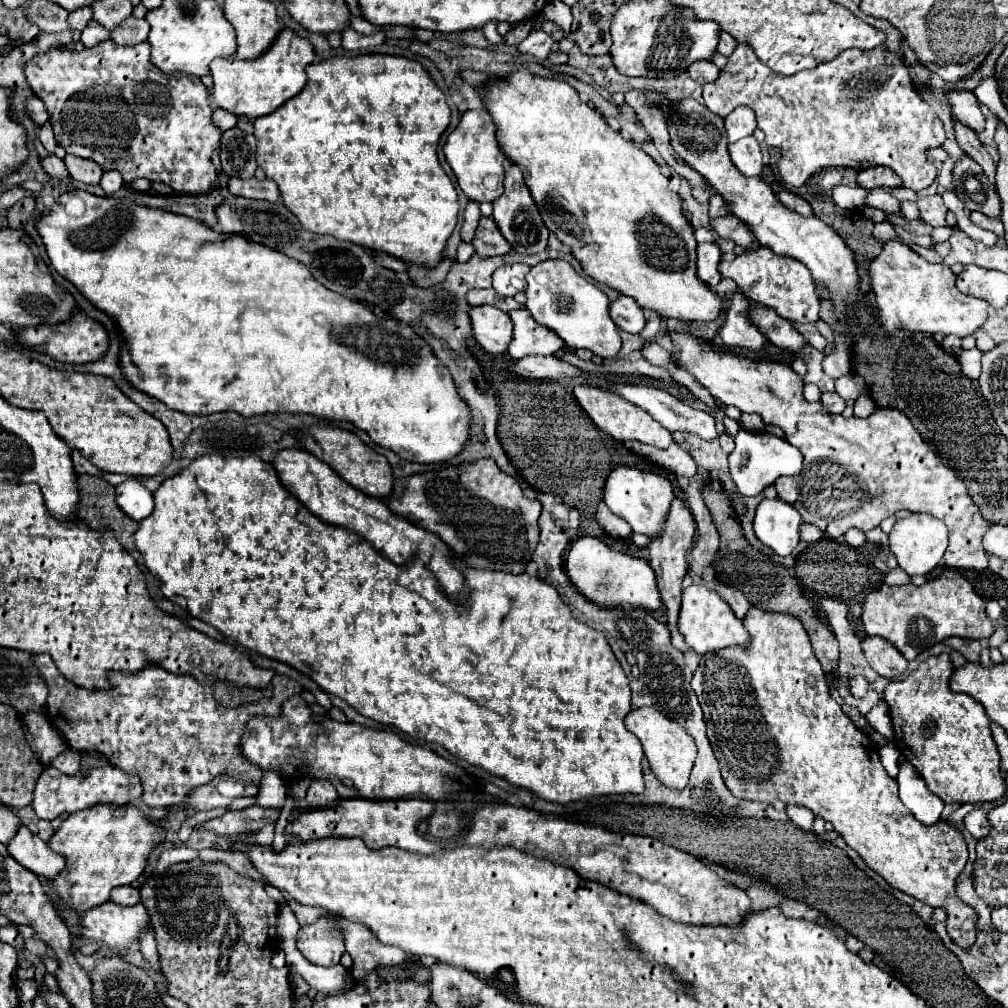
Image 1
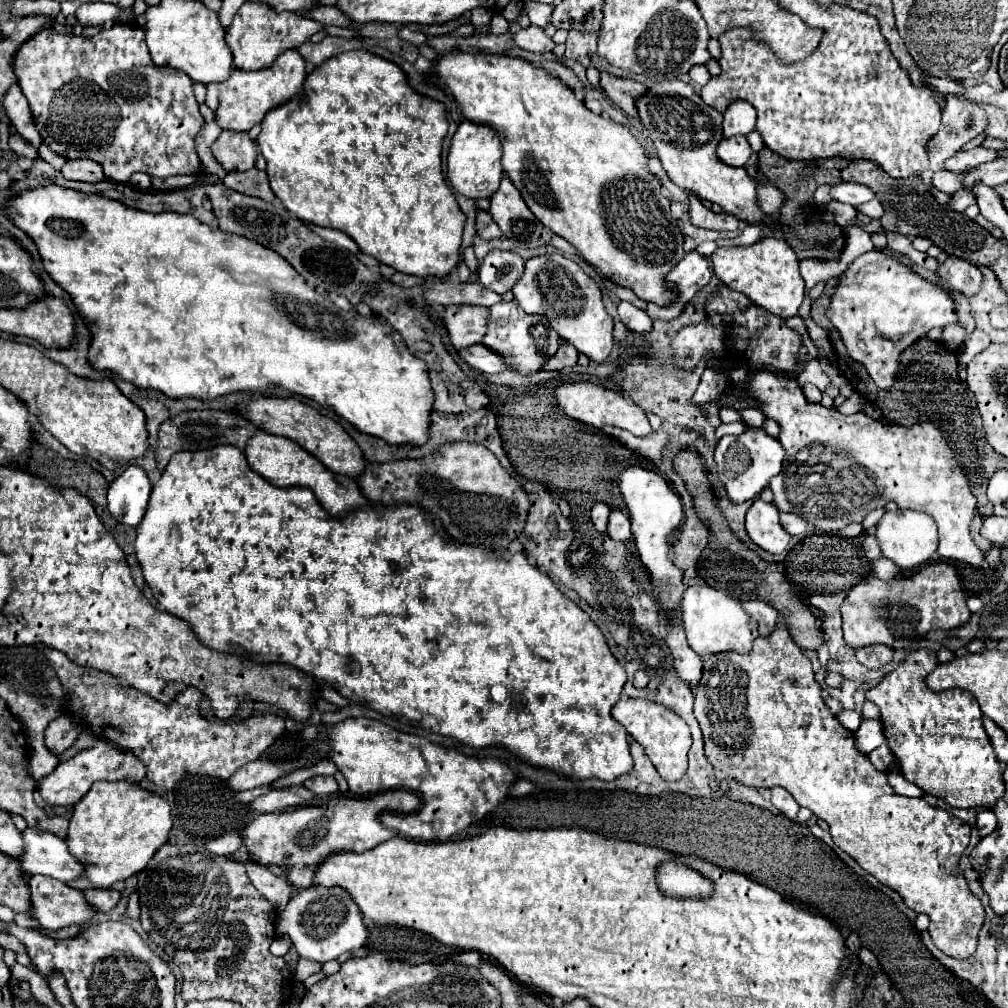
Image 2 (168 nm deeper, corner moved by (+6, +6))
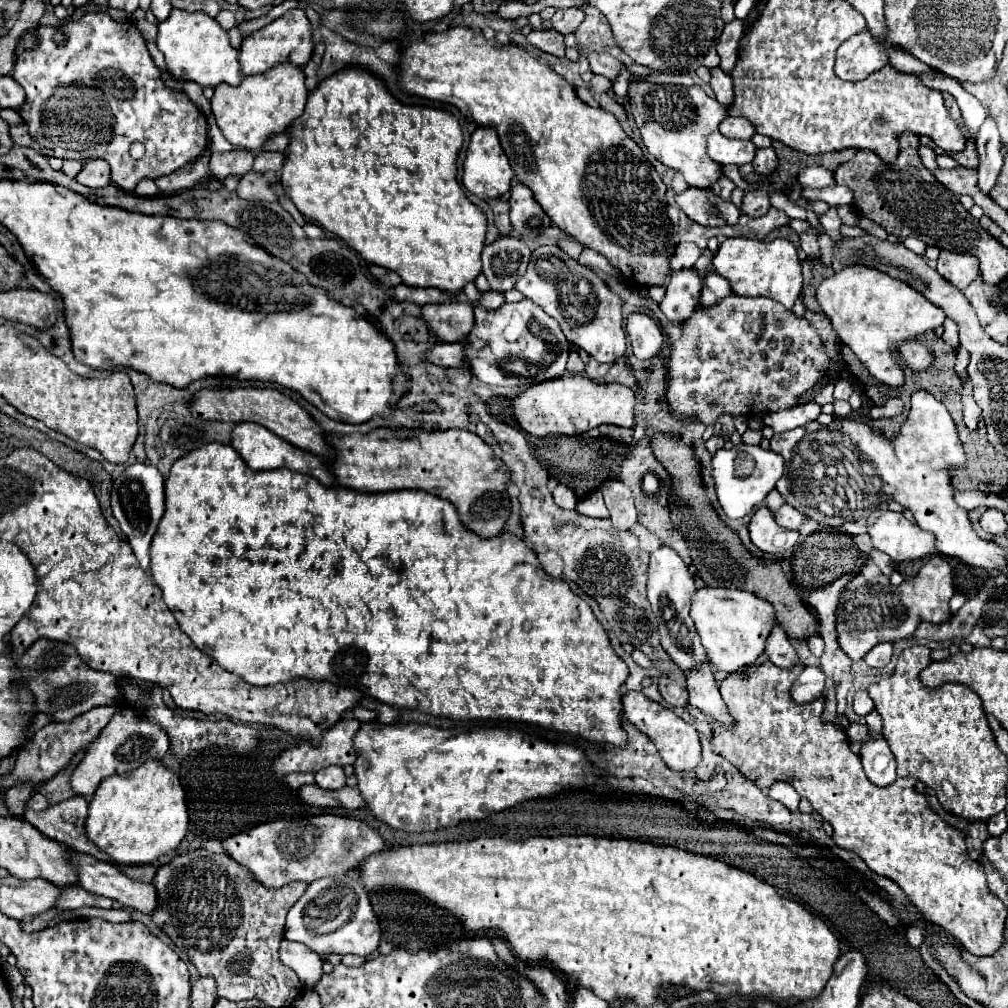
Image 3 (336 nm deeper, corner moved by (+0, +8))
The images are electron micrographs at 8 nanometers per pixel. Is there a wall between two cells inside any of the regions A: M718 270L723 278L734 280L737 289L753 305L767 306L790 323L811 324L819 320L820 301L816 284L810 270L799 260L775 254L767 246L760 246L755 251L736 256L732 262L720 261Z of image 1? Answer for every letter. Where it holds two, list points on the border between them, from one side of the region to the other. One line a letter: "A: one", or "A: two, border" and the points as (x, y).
A: one

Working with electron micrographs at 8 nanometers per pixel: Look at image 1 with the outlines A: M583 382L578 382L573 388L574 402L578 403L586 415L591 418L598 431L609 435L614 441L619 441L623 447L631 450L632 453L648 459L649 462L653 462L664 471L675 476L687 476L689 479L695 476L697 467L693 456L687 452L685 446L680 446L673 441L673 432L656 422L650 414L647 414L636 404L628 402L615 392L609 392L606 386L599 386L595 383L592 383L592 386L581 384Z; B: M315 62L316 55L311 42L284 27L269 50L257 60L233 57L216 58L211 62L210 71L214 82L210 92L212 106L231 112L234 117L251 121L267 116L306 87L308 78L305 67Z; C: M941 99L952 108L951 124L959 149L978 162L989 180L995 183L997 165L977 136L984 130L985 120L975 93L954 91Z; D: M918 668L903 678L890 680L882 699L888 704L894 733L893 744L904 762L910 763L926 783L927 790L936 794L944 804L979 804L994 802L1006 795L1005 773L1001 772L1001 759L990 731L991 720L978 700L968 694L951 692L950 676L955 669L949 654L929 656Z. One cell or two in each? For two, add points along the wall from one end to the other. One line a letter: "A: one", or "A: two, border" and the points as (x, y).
A: two, border (673, 441), (662, 448), (650, 443), (643, 443), (637, 439), (628, 439), (622, 444)
B: one
C: two, border (952, 117), (965, 123), (976, 133)
D: one

